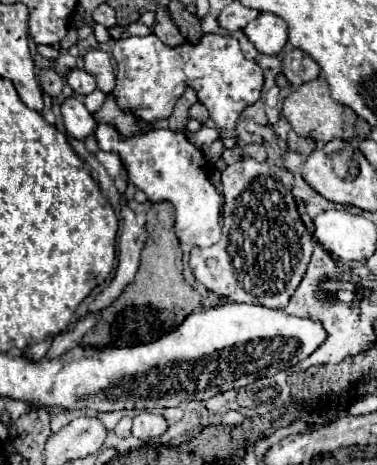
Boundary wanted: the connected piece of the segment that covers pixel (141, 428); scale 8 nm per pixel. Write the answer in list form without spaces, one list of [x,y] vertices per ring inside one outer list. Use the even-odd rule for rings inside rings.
[[[142,410],[138,416],[134,416],[134,426],[132,426],[132,436],[140,438],[140,440],[150,440],[150,438],[158,438],[168,430],[168,422],[162,414],[156,412],[148,412]]]

